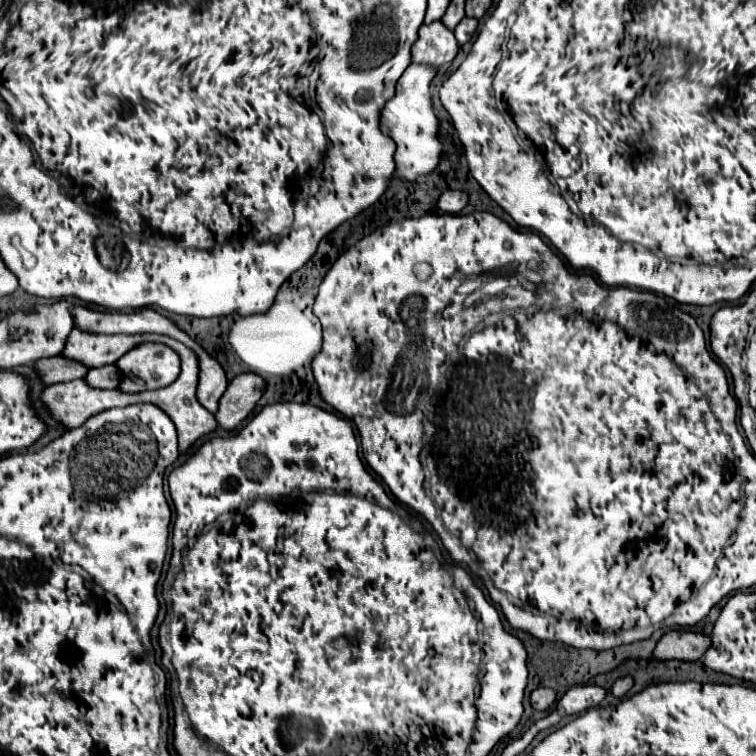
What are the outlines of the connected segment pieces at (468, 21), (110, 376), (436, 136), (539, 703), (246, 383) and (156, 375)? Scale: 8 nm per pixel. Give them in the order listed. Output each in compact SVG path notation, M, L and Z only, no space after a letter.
M464 17L464 19L456 25L456 29L454 29L454 35L456 35L458 43L460 43L460 45L466 43L466 41L472 37L472 33L476 31L476 27L478 27L478 19L474 19L474 17Z
M104 365L100 369L90 369L86 375L86 381L90 381L90 385L100 387L100 389L116 389L120 383L120 371L116 369L116 365Z
M410 63L408 69L402 73L402 77L396 83L394 97L386 103L386 107L382 111L380 129L384 135L388 135L396 141L394 177L400 181L416 183L416 177L430 175L442 161L444 143L440 139L440 119L434 111L432 93L430 93L430 83L436 77L436 73L438 73L436 67Z
M540 687L540 689L532 691L532 695L530 695L530 703L536 711L546 711L554 701L556 701L556 691L548 689L548 687Z
M256 373L236 375L220 399L220 409L216 413L218 423L224 429L236 429L254 411L264 389L266 383Z
M160 343L138 345L122 355L116 365L124 373L120 389L126 393L160 389L180 375L180 355Z

